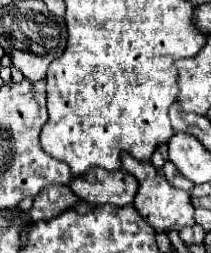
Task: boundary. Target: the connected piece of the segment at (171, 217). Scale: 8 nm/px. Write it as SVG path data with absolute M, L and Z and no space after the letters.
M121 154L121 166L125 172L133 174L137 180L139 180L139 192L135 196L135 210L157 230L157 232L167 232L169 228L173 230L181 230L183 226L193 226L195 220L193 220L193 206L191 206L191 200L189 200L189 192L185 190L179 190L175 186L171 186L163 172L157 170L149 160L137 160L135 156L131 154Z

